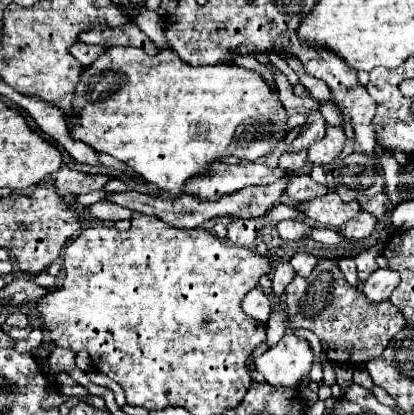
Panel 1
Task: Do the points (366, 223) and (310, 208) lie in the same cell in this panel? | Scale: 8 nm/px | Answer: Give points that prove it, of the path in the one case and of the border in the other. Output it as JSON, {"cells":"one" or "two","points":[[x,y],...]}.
{"cells":"two","points":[[338,229],[340,229],[344,224],[347,224],[350,220],[353,220],[355,217],[357,217],[357,215],[361,211]]}

